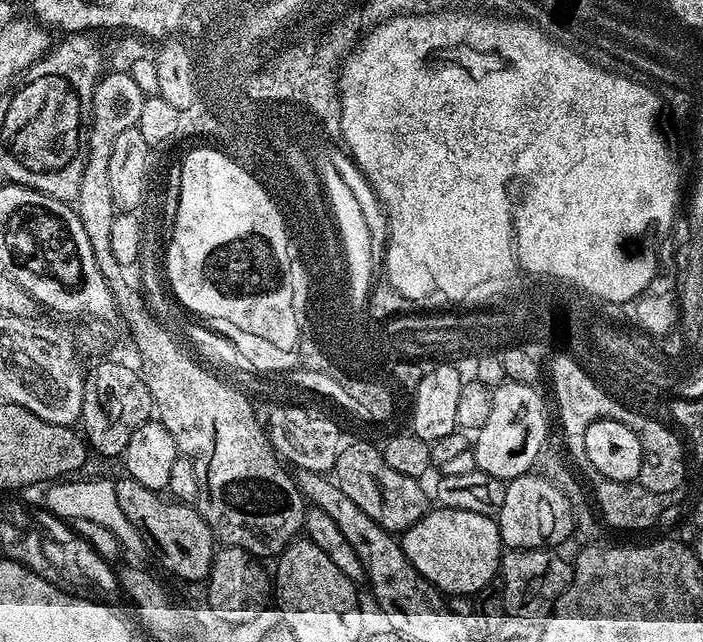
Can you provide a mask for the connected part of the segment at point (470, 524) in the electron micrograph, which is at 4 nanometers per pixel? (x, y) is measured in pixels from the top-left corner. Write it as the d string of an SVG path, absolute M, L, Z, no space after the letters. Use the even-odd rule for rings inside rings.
M433 507L424 513L422 519L414 522L414 526L410 526L402 533L399 542L400 548L406 554L408 561L418 570L418 574L426 577L444 594L471 597L482 591L488 583L495 581L502 568L502 541L499 523L490 516L470 514L470 510Z

